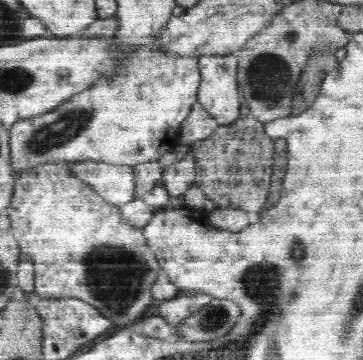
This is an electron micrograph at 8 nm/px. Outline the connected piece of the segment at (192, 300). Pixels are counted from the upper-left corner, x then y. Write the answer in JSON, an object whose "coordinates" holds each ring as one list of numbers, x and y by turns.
{"coordinates":[[183,292,162,301,159,305,159,314,173,325,180,320,192,316,196,310,202,308,213,299,211,294,204,292]]}

